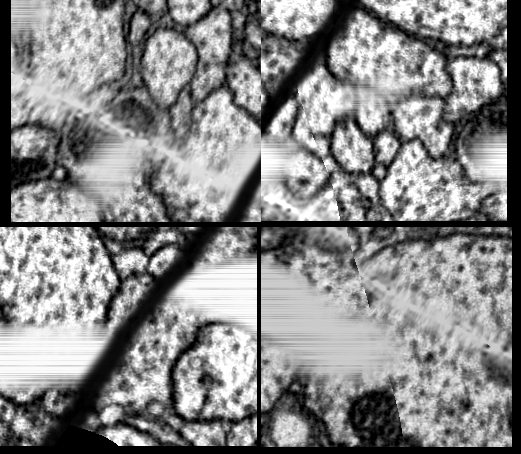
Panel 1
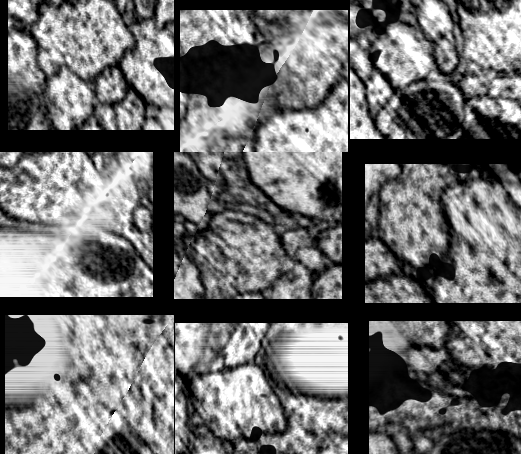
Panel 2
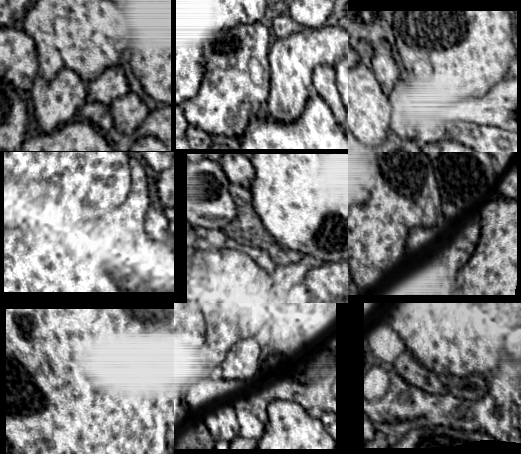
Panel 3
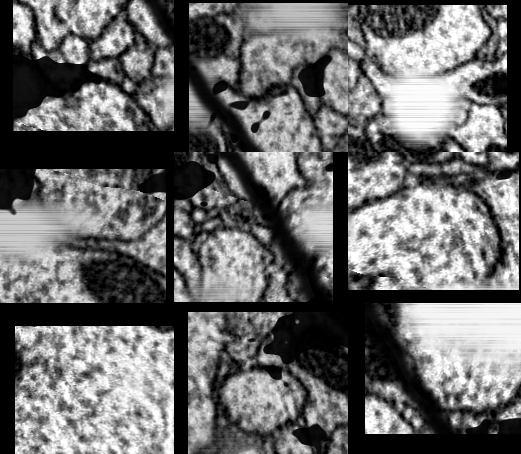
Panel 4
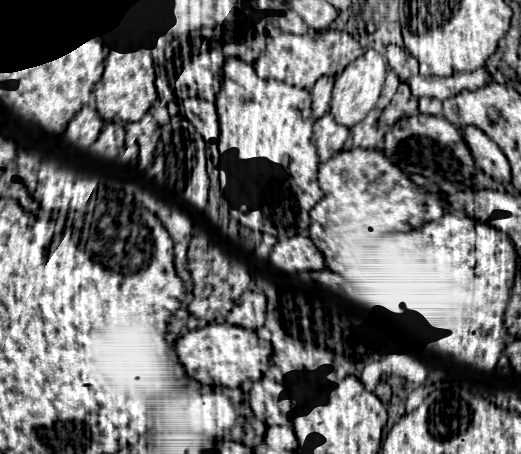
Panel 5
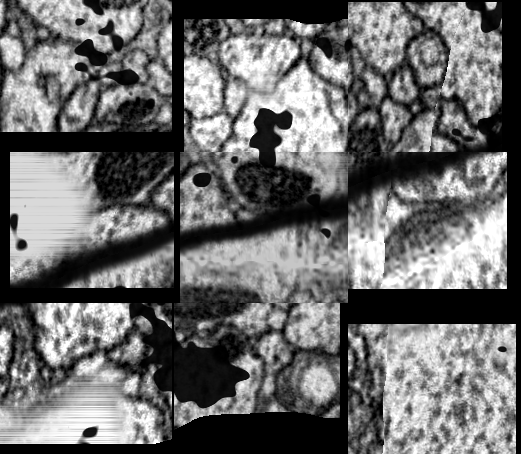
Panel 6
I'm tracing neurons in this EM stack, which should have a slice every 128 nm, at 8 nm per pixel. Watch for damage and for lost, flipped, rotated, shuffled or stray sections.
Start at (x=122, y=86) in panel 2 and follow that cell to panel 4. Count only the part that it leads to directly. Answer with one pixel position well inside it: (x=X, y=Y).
(x=118, y=38)

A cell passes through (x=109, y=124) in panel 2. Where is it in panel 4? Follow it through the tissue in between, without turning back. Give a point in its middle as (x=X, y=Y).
(x=110, y=69)

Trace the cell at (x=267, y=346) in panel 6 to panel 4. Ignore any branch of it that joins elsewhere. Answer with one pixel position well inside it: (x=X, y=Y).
(x=292, y=445)

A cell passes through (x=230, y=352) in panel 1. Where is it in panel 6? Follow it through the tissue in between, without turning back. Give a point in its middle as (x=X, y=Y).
(x=318, y=323)

